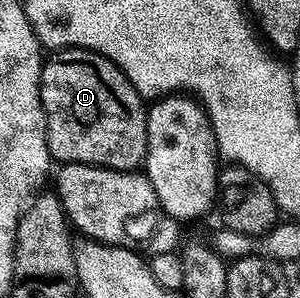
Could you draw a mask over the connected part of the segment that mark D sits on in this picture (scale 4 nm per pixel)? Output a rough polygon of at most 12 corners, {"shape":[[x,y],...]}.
{"shape":[[105,55],[43,62],[56,162],[132,171],[148,106]]}

